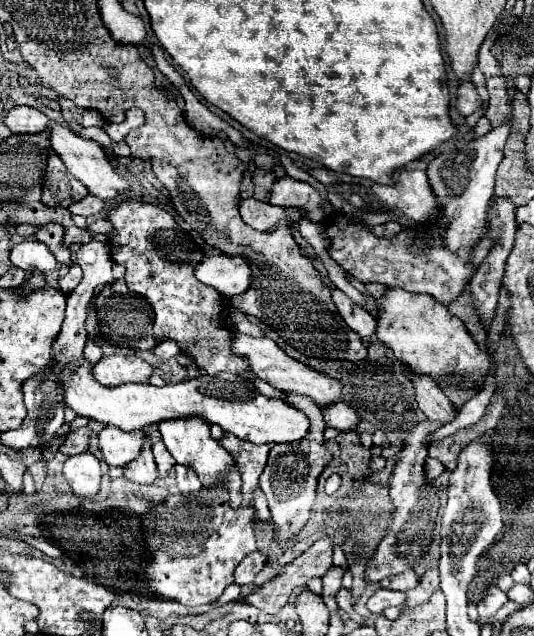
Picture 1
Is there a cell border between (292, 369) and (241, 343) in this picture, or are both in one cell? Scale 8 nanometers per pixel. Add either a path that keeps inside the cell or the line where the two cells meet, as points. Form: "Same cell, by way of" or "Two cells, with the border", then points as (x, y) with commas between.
Same cell, by way of (275, 357)

